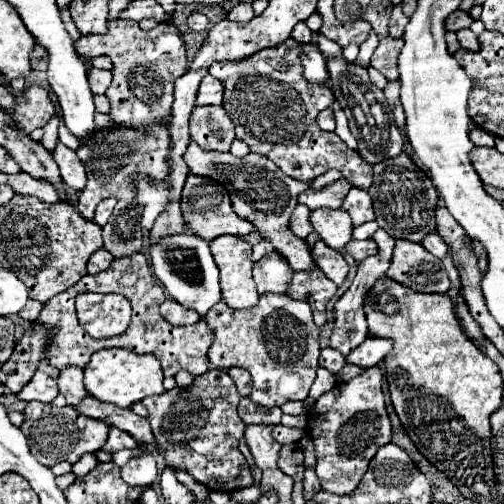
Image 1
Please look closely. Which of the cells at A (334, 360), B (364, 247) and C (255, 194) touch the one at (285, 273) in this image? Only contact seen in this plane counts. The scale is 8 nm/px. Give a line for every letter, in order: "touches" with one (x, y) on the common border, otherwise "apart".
A: apart
B: apart
C: touches (285, 259)

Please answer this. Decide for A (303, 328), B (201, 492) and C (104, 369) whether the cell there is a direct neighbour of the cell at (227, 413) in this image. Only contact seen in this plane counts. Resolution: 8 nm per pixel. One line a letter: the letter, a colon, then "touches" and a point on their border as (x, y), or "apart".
A: touches (218, 368)
B: touches (195, 478)
C: touches (153, 394)

